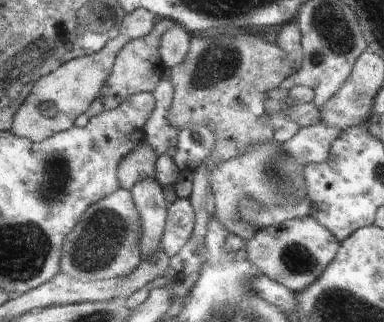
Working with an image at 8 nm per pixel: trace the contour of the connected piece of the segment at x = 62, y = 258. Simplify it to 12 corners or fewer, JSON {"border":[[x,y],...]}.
{"border":[[129,190],[85,210],[59,270],[86,281],[141,264],[141,220]]}

